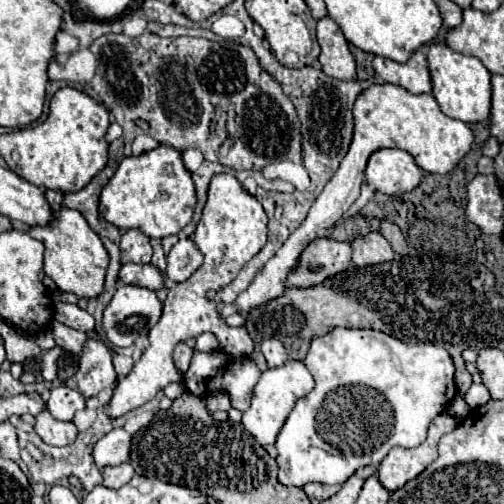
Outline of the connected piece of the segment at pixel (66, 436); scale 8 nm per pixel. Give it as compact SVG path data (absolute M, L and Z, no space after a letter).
M46 409L36 415L34 431L40 435L40 439L42 439L44 443L54 445L54 447L70 445L70 443L76 439L76 433L78 433L72 423L56 421Z

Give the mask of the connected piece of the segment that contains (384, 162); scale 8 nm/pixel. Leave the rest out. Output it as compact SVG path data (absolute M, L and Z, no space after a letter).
M380 149L368 159L366 181L372 189L398 197L414 191L422 183L422 169L414 157L402 149Z

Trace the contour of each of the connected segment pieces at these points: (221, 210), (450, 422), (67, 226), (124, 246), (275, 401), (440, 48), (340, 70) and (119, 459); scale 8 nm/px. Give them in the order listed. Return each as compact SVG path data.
M230 173L214 175L210 181L208 201L206 201L202 219L194 233L194 243L204 253L204 263L188 281L168 291L162 317L148 335L150 347L146 347L140 359L134 361L134 367L130 369L130 373L118 379L116 391L106 409L106 413L112 419L122 417L124 413L148 403L166 385L182 381L182 373L172 363L172 347L180 341L186 341L190 337L198 337L210 331L218 337L220 347L232 357L250 355L256 349L256 343L245 327L226 325L216 305L208 297L208 291L224 289L238 275L238 271L266 245L266 237L268 237L268 215L264 213L262 203L254 195L250 195L246 189L242 189L240 181L234 175Z
M438 415L430 429L428 437L422 445L414 449L392 447L390 453L382 459L378 469L378 479L388 491L402 489L408 481L418 477L436 457L438 457L438 441L442 435L456 427L456 419L450 415Z
M58 209L54 211L54 219L46 227L28 227L26 229L32 237L44 243L44 271L52 281L58 285L58 289L74 293L82 299L96 299L104 291L104 277L108 269L108 251L104 249L104 243L100 237L90 229L88 221L74 211L74 209Z
M130 229L130 231L126 231L122 235L120 251L122 251L122 261L150 263L150 259L152 259L150 239L142 231L138 231L138 229Z
M290 359L286 365L282 365L278 369L264 371L258 385L254 387L254 397L252 397L250 409L242 413L244 429L248 429L250 437L254 437L254 441L260 443L264 449L272 447L276 443L280 429L284 427L284 421L288 419L288 413L292 411L292 405L296 405L298 399L306 397L312 391L312 387L314 387L314 379L302 361Z
M430 45L428 47L428 67L432 73L432 95L436 97L440 109L458 121L464 123L478 123L486 121L490 115L490 97L492 97L492 83L490 71L470 55L462 55L452 51L448 45Z
M322 17L318 21L318 43L322 47L322 53L318 61L322 63L322 71L330 77L342 79L342 81L354 81L356 79L356 61L350 53L348 41L340 27L330 19Z
M112 429L94 445L92 457L100 467L122 465L128 463L130 447L132 447L132 435L124 429Z

